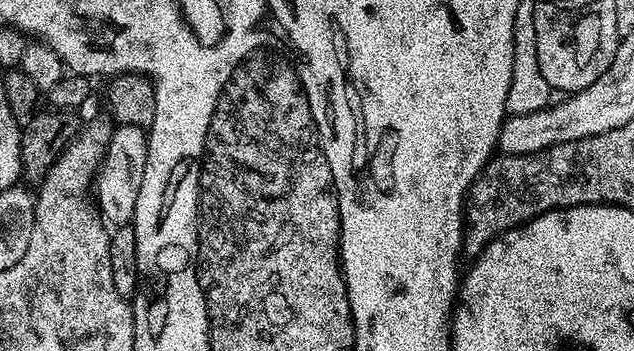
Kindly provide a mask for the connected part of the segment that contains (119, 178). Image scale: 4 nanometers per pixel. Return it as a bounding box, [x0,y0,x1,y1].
[91,125,148,227]

